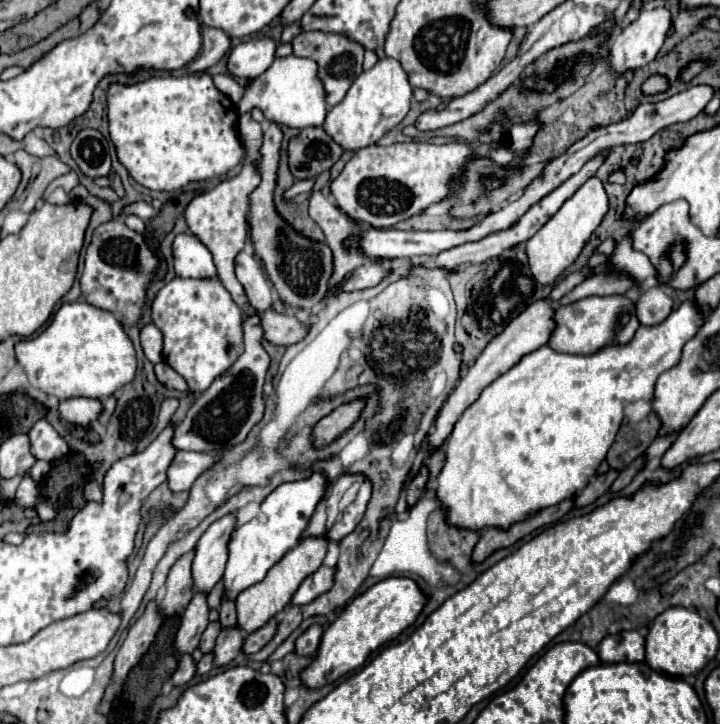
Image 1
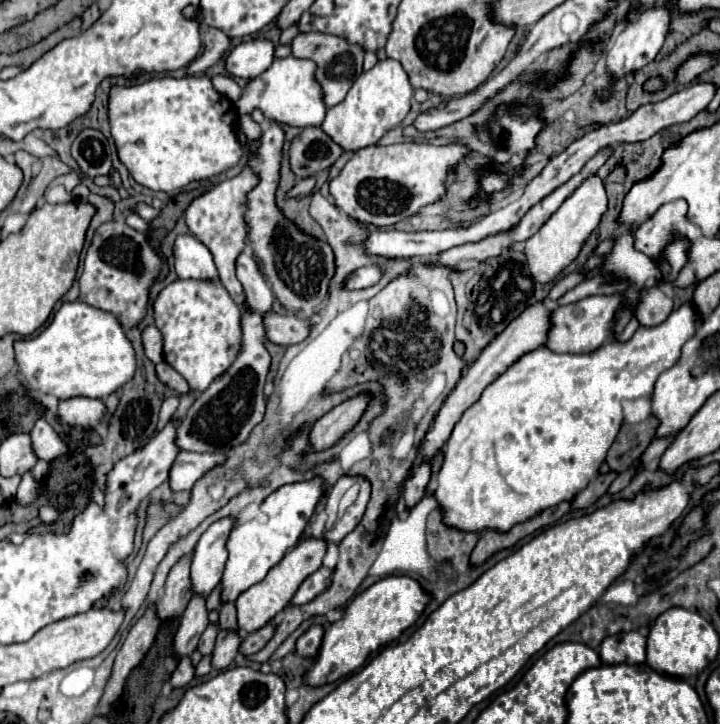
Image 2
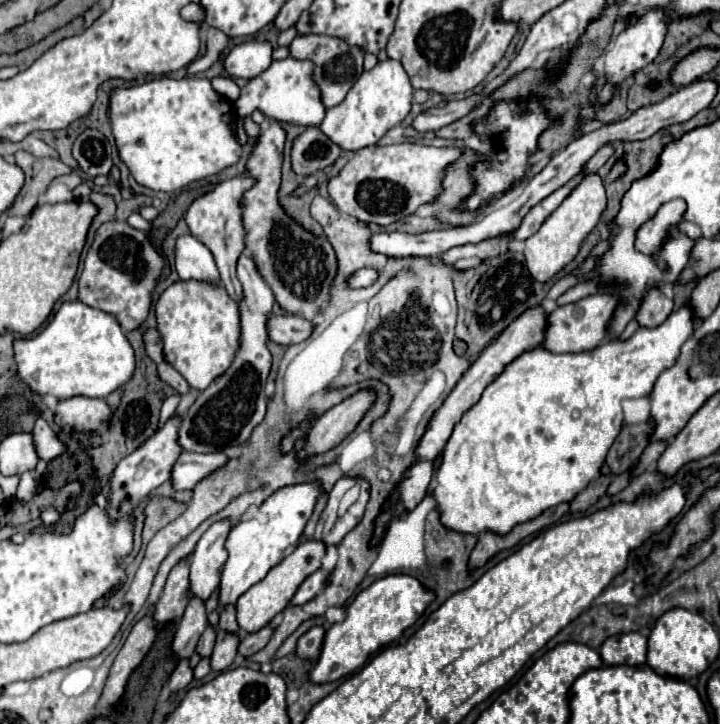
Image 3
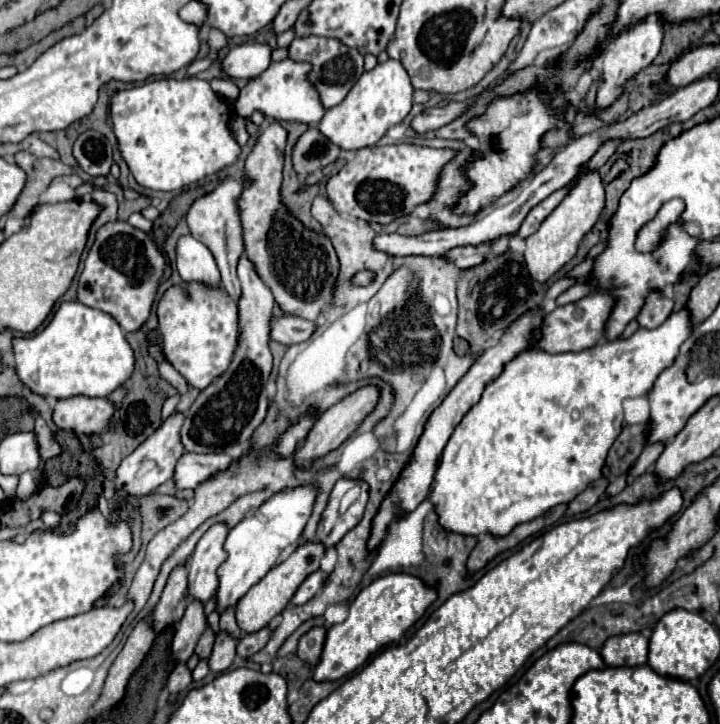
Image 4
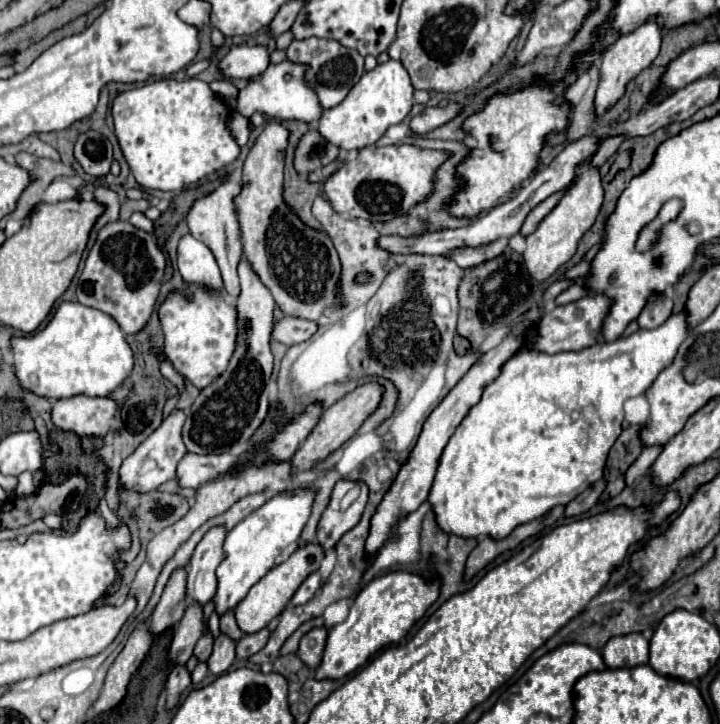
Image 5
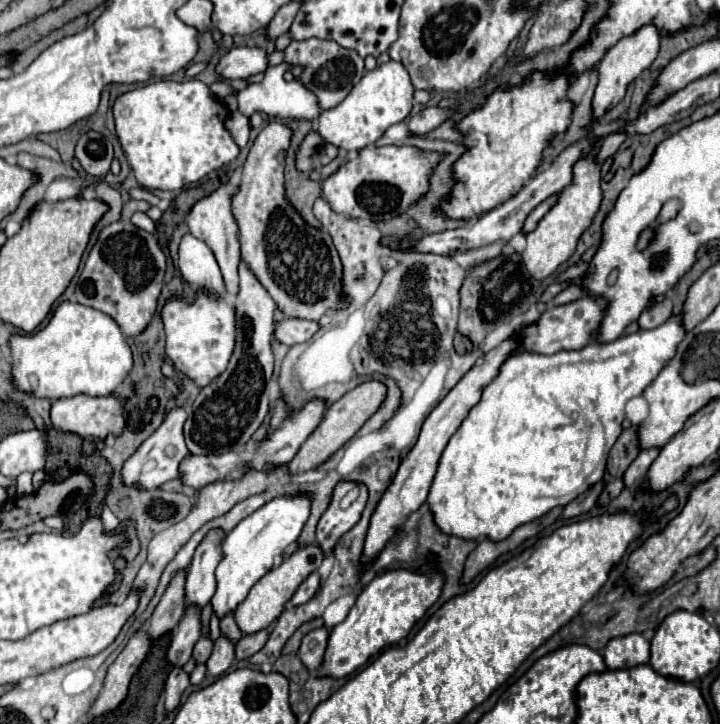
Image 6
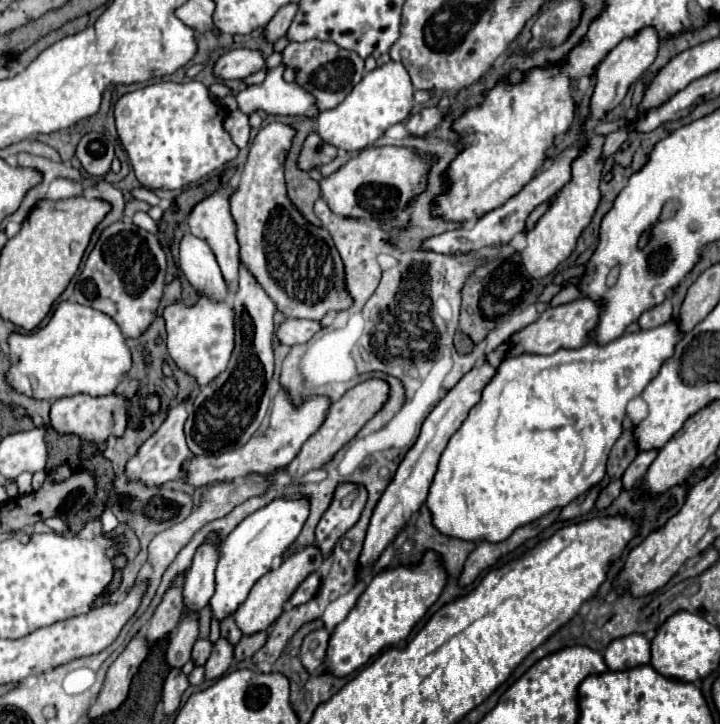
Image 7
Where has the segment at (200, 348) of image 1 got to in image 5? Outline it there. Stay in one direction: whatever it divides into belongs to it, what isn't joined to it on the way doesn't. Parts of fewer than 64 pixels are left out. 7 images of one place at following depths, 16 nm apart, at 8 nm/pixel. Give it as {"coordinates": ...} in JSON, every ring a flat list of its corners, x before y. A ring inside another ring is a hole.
{"coordinates":[[192,286,194,298,188,302,180,292,172,292,160,306,160,322,164,330,166,356,174,368,198,388,208,386,224,372,236,346,236,306,224,296]]}

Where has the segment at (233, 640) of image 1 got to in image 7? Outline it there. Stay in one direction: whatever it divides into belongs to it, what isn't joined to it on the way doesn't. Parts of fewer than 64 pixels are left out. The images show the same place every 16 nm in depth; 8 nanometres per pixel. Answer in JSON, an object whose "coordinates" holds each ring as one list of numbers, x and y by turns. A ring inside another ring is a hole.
{"coordinates":[[218,640,214,644,214,650,204,666,204,678,210,680,210,678,220,678,222,674,226,674,226,670,230,668,232,664,232,646,226,642,226,640]]}

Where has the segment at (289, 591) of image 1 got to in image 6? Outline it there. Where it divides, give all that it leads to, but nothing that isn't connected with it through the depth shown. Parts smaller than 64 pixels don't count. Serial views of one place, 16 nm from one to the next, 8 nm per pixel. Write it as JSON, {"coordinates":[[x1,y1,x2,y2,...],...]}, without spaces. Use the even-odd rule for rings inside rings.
{"coordinates":[[310,544,304,548,298,548,294,554,290,554,278,568,272,568,266,576,262,576,250,590,248,598,236,608,234,616,236,616,236,624,244,634,254,634,260,632,264,628,268,628,284,610,284,604,292,598,292,594,296,592,296,588,304,582,304,578,312,572,316,572,320,568,324,560,324,554,318,546]]}

